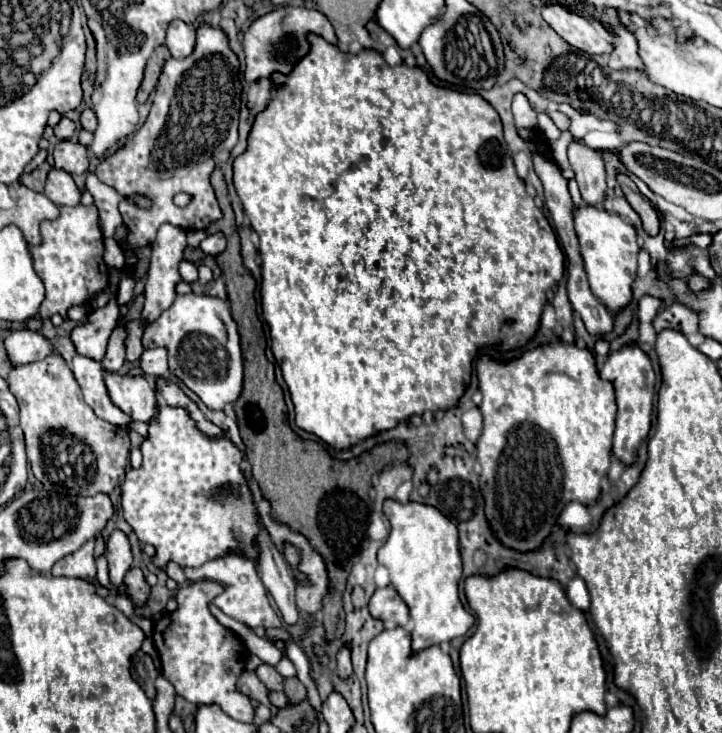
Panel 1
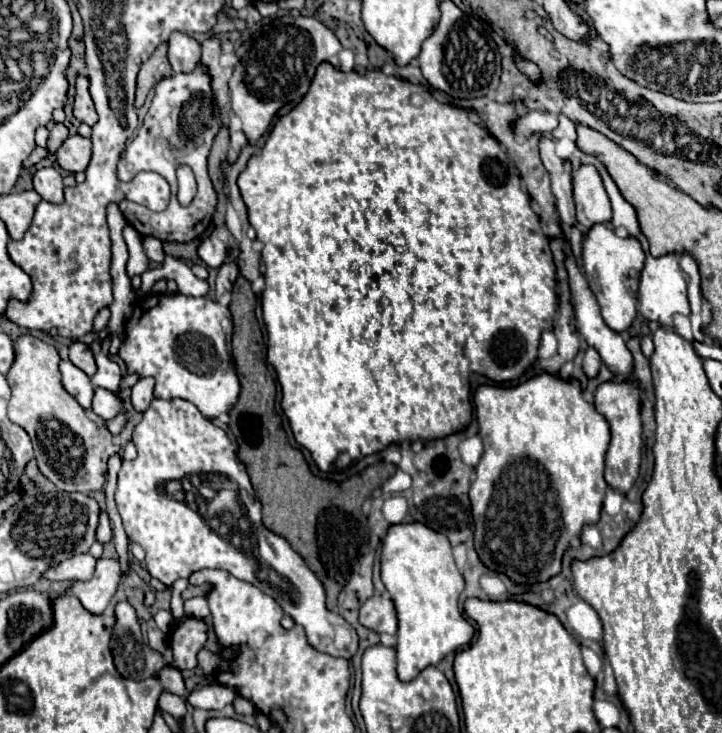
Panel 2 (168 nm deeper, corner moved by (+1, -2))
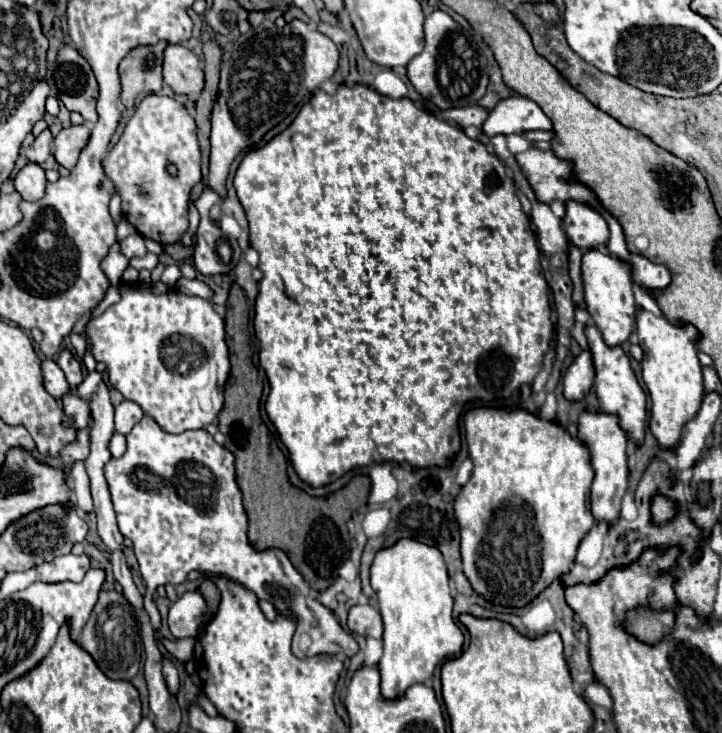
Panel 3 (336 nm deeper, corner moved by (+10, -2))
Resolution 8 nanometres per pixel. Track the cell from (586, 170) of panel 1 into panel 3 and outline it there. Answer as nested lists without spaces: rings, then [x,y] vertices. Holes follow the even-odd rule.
[[[568,200],[566,202],[566,216],[562,220],[566,236],[574,246],[580,250],[598,248],[608,242],[608,224],[606,220],[590,208],[586,202]]]

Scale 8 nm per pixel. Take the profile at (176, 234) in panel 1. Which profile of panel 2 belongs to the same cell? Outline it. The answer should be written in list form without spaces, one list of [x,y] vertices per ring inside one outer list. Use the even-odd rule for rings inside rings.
[[[145,236],[145,238],[143,238],[143,250],[145,250],[145,254],[149,256],[149,260],[163,262],[163,258],[165,258],[165,252],[163,252],[163,242],[161,242],[161,240],[157,240],[157,238]]]

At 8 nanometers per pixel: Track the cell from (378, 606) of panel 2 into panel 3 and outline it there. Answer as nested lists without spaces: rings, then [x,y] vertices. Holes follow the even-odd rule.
[[[362,602],[362,604],[356,604],[350,608],[348,628],[354,634],[372,636],[372,638],[382,638],[382,632],[384,632],[380,612],[368,602]]]

